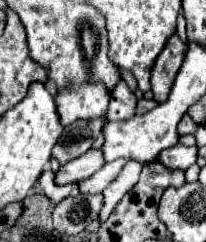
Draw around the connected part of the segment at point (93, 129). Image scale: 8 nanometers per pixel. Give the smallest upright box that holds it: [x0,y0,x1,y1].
[52,119,106,165]

